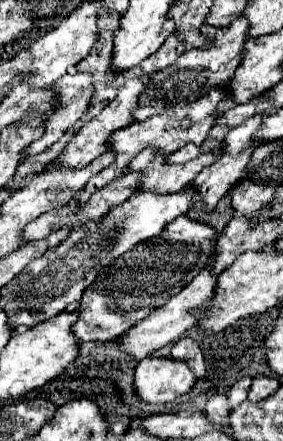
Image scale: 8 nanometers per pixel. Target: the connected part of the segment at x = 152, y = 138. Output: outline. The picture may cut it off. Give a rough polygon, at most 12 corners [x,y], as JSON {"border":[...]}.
{"border":[[226,89],[170,105],[110,137],[112,165],[82,189],[78,205],[118,179],[142,149],[162,155],[210,133]]}

